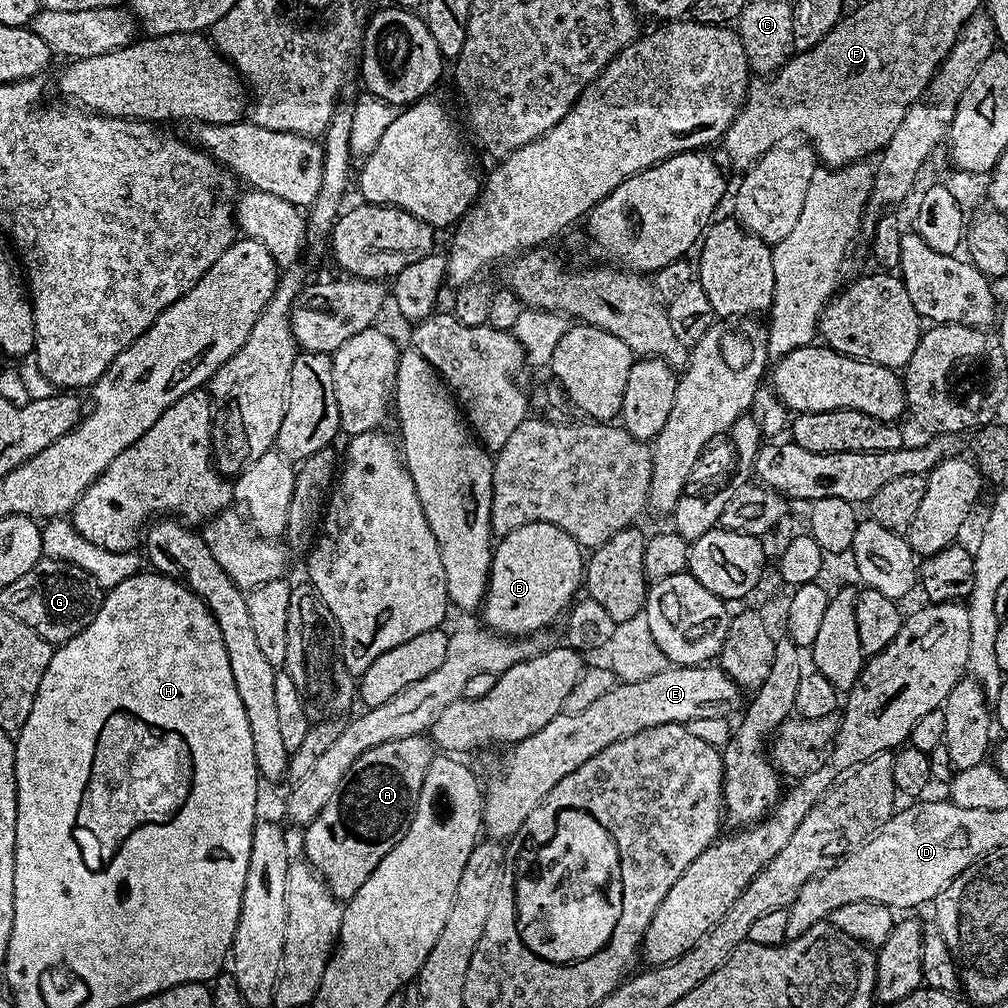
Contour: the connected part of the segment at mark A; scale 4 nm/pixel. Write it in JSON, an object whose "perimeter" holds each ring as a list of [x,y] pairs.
{"perimeter":[[[424,734],[410,738],[394,738],[390,742],[382,742],[366,750],[366,754],[358,757],[354,766],[346,770],[342,782],[338,782],[338,790],[330,794],[326,806],[322,806],[322,810],[318,810],[316,817],[303,829],[303,859],[316,869],[316,873],[323,878],[337,900],[341,902],[351,900],[353,894],[362,886],[362,882],[366,882],[366,878],[374,874],[378,862],[382,862],[382,858],[390,854],[390,850],[404,835],[433,755],[434,745]]]}

